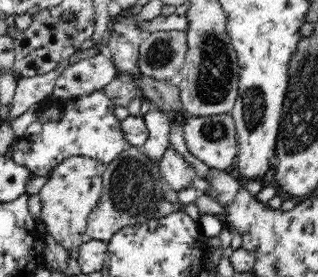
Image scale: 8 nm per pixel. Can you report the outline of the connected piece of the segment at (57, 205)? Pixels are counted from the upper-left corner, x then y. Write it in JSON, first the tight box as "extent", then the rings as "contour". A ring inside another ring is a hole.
{"extent":[39,155,106,252],"contour":[[[73,155],[55,165],[39,191],[40,219],[51,234],[68,252],[75,251],[87,240],[86,219],[102,195],[102,177],[106,164],[92,157]]]}

